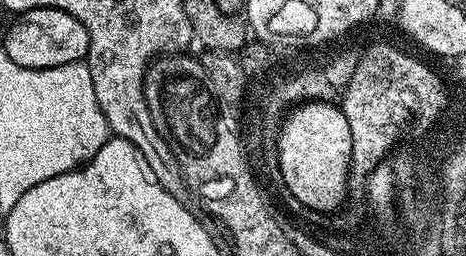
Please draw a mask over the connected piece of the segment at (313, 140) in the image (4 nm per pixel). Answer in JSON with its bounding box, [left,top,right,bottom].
[276,101,354,212]

